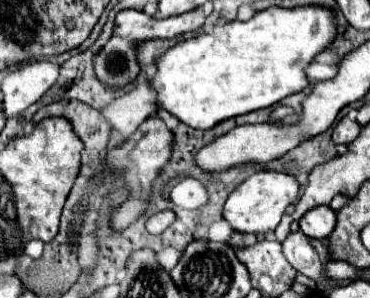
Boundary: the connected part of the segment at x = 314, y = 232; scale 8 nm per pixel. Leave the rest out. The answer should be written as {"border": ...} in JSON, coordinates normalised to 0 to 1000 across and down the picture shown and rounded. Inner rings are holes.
{"border":[[[851,691],[808,738],[808,758],[835,799],[884,799],[905,765],[905,738],[911,725],[889,691]]]}

